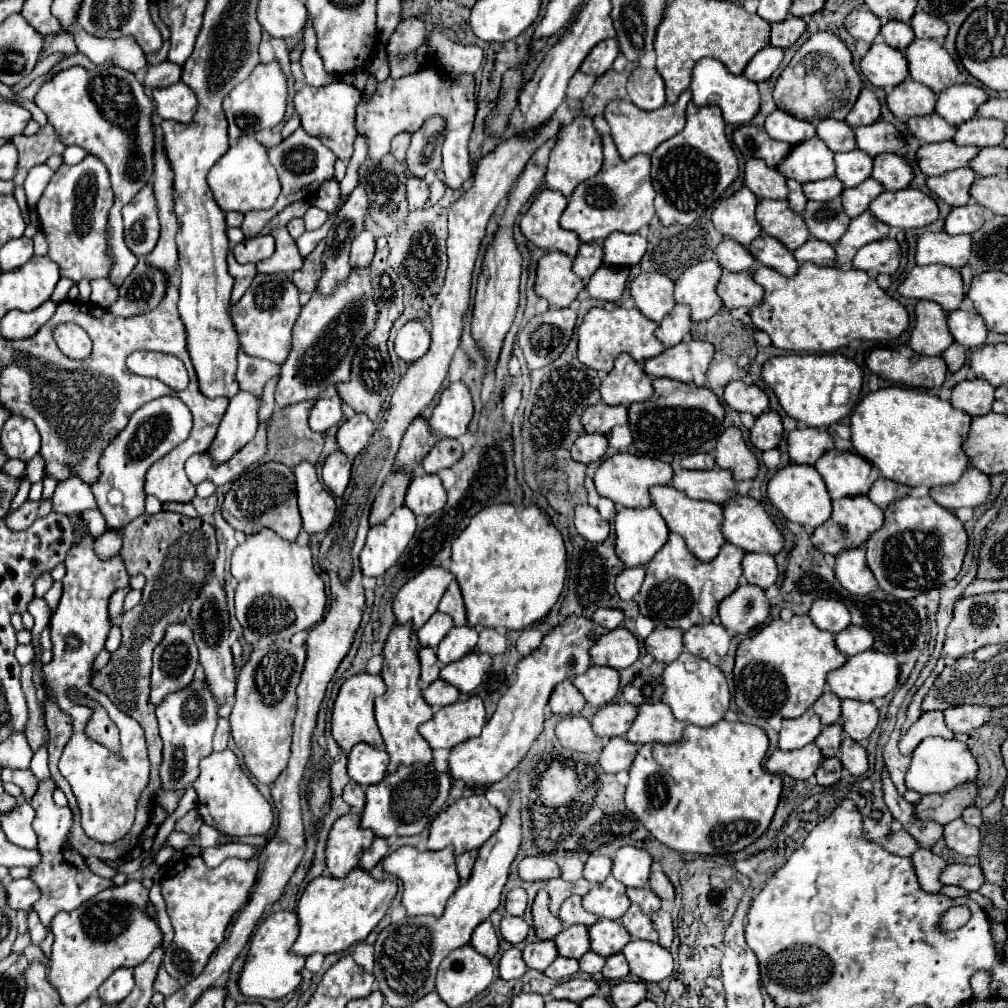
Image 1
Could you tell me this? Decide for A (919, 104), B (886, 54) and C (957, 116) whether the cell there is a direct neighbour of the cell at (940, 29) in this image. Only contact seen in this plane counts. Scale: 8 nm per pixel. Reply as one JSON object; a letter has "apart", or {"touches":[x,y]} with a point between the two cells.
{"A":"apart","B":"apart","C":"apart"}

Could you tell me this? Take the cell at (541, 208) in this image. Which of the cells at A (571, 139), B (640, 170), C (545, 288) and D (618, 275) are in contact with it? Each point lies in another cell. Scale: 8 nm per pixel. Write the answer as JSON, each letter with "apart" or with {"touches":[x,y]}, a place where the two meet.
{"A":{"touches":[557,191]},"B":{"touches":[568,229]},"C":{"touches":[566,254]},"D":"apart"}

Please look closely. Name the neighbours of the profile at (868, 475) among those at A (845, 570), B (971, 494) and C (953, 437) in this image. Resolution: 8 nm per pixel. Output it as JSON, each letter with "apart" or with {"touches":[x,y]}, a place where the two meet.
{"A":"apart","B":"apart","C":{"touches":[868,461]}}

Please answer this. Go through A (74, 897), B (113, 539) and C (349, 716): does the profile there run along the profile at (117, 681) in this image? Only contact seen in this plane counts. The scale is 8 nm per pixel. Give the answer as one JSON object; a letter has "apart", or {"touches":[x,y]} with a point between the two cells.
{"A":{"touches":[68,832]},"B":{"touches":[121,541]},"C":"apart"}

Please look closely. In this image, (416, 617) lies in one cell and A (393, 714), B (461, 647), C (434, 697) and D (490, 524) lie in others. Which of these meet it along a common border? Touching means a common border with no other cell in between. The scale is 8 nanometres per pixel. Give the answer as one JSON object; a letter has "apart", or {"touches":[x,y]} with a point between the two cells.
{"A":{"touches":[406,622]},"B":"apart","C":"apart","D":{"touches":[453,574]}}

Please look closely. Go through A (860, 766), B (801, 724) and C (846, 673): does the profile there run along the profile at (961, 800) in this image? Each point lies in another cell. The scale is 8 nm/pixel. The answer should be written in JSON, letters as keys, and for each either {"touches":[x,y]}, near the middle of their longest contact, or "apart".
{"A":"apart","B":"apart","C":"apart"}

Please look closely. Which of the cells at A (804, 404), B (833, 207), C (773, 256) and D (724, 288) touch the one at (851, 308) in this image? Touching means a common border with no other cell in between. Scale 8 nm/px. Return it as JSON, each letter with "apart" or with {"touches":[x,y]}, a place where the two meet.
{"A":{"touches":[811,352]},"B":"apart","C":{"touches":[779,271]},"D":{"touches":[761,288]}}

